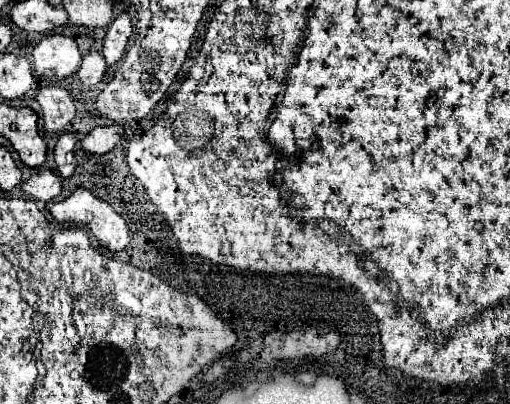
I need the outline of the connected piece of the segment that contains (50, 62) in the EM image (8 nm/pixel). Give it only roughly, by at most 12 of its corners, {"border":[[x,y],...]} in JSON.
{"border":[[45,36],[33,50],[39,78],[77,72],[81,52],[69,36]]}

